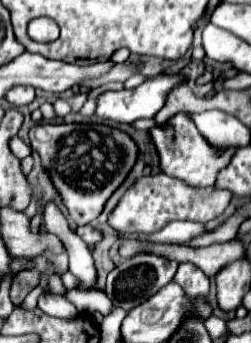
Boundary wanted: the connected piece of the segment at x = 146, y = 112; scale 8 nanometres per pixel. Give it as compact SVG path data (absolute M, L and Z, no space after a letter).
M182 73L160 75L146 79L136 89L108 91L98 97L96 115L112 119L116 123L134 123L138 119L152 119L166 103L172 89L182 85L186 77Z

